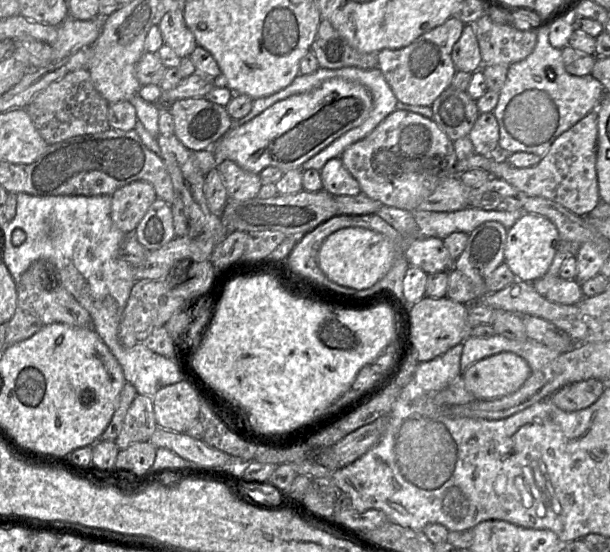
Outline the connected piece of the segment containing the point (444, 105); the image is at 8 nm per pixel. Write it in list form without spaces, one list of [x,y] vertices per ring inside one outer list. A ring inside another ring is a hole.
[[[451,85],[435,99],[431,108],[433,120],[451,141],[468,137],[480,114],[476,101],[469,96],[467,91],[457,90]]]

